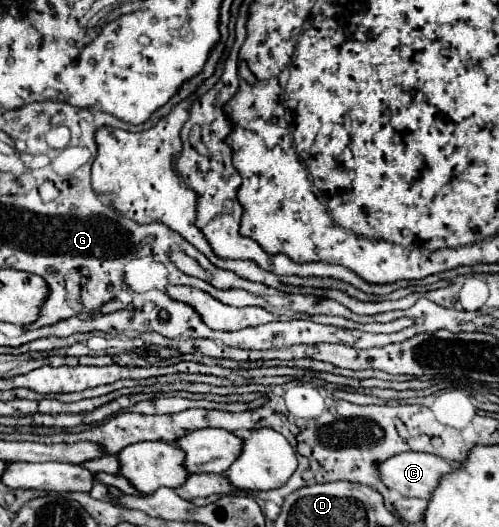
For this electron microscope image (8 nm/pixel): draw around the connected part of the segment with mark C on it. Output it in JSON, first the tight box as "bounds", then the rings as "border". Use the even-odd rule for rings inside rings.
{"bounds":[377,453,455,499],"border":[[[397,453],[377,465],[379,477],[387,489],[405,497],[427,499],[439,483],[439,475],[453,471],[455,465],[447,459],[427,453]]]}

